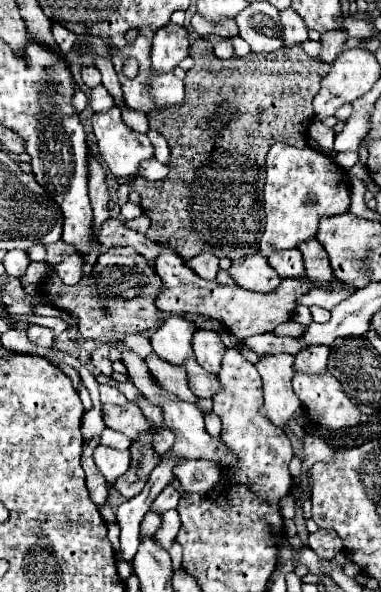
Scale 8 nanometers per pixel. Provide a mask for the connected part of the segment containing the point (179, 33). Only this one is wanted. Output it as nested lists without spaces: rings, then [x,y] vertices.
[[[167,23],[153,37],[151,49],[151,75],[171,73],[181,59],[187,57],[189,39],[187,29],[175,23]]]

